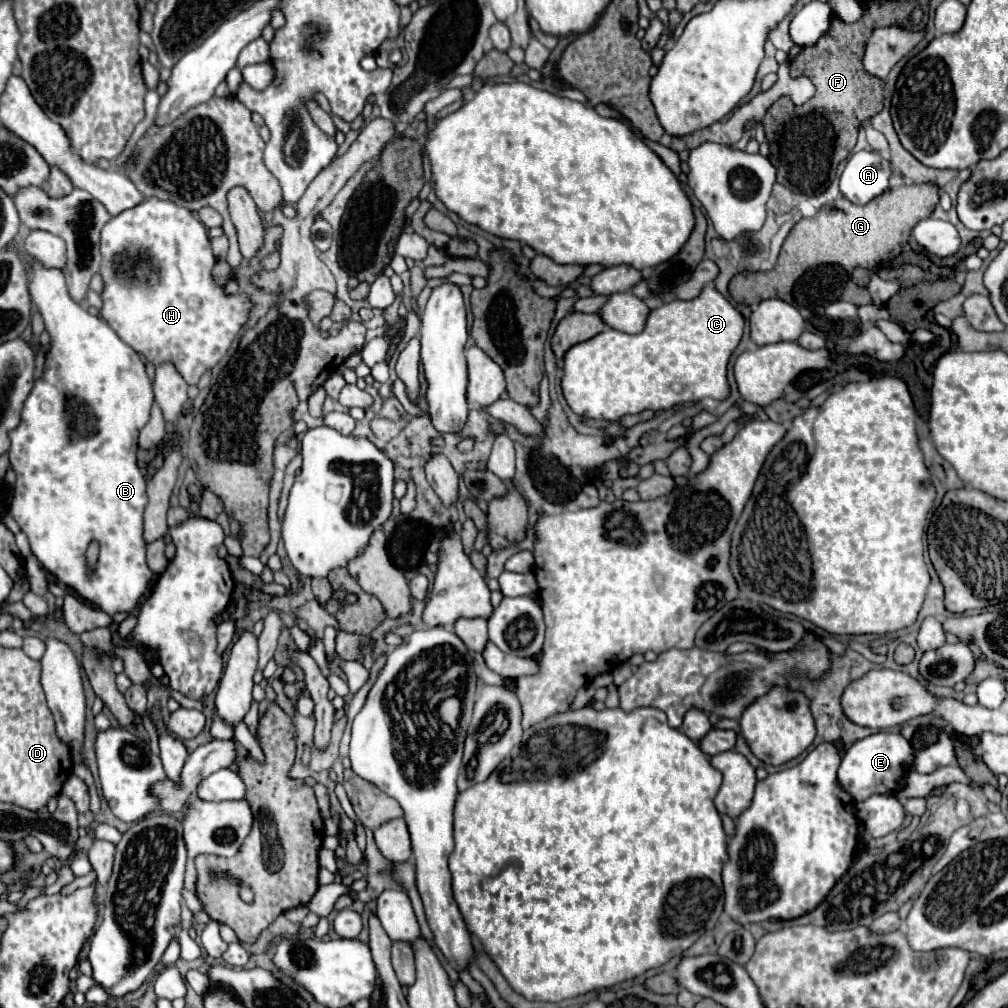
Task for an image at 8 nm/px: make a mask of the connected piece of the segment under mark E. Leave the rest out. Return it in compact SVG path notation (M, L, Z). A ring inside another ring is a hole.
M878 732L858 740L842 756L838 780L856 802L862 802L872 794L886 794L886 786L892 786L892 790L902 790L904 768L912 766L912 758L916 758L916 748L910 744L910 740L906 740L898 732Z

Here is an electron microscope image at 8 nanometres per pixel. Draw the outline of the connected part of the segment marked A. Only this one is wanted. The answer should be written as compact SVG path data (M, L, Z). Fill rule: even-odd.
M874 150L856 152L840 176L840 192L854 204L866 204L890 188L890 176L888 158Z

